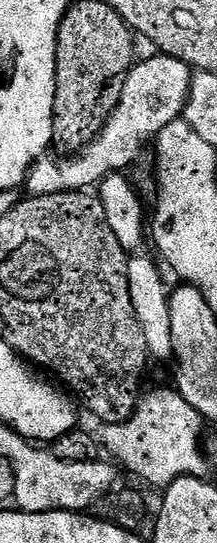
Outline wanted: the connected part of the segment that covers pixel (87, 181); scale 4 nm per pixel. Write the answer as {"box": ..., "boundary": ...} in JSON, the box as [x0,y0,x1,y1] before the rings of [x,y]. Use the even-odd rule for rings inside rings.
{"box":[25,56,193,196],"boundary":[[[154,56],[132,65],[125,79],[125,91],[121,91],[121,99],[113,115],[91,144],[74,156],[59,159],[63,161],[54,161],[51,155],[47,155],[31,166],[25,182],[26,192],[30,196],[87,191],[98,186],[111,173],[127,171],[127,168],[130,170],[139,157],[139,148],[150,137],[158,138],[182,118],[183,110],[187,108],[187,97],[191,93],[193,70],[181,59]]]}

